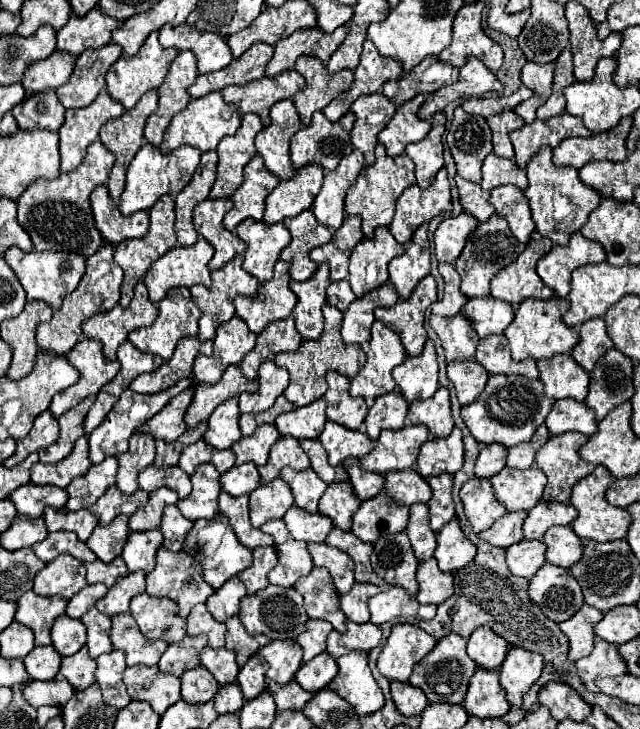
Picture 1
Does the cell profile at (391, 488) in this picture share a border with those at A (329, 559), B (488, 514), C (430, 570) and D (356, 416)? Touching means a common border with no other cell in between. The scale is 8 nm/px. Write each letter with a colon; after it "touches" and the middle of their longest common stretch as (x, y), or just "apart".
A: apart
B: apart
C: apart
D: apart

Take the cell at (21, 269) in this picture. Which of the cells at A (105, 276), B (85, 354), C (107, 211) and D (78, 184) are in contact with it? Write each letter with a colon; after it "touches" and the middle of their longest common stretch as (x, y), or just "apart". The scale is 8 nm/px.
A: touches (75, 287)
B: apart
C: apart
D: touches (60, 250)

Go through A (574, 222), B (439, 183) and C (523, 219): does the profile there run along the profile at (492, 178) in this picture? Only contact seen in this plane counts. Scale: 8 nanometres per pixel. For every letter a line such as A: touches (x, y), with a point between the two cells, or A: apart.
A: touches (527, 179)
B: apart
C: touches (508, 184)

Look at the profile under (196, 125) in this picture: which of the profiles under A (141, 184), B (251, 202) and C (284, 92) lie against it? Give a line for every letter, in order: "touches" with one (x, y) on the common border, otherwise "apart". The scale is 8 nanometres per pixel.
A: touches (179, 147)
B: apart
C: touches (230, 103)

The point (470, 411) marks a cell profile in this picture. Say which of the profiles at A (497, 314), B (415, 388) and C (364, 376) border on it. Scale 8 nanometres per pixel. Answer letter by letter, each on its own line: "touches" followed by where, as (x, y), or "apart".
A: apart
B: apart
C: apart

